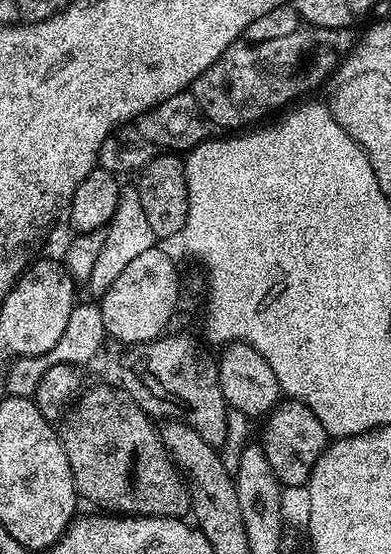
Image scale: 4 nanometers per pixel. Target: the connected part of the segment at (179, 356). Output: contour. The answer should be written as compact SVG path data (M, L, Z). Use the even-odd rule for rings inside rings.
M164 334L162 337L148 342L151 346L151 373L155 373L165 383L165 387L169 387L173 393L179 393L181 397L189 399L189 403L193 407L203 411L201 415L207 421L205 421L205 425L197 425L196 427L209 427L209 429L201 429L201 437L205 437L205 441L209 441L212 447L222 448L222 443L227 439L229 408L221 389L209 389L209 387L213 387L215 382L217 382L217 387L221 387L218 366L212 360L210 363L207 359L199 359L199 347L189 336L171 334ZM153 349L157 351L157 355L161 351L165 357L153 359ZM213 379L218 379L218 381L213 381Z

